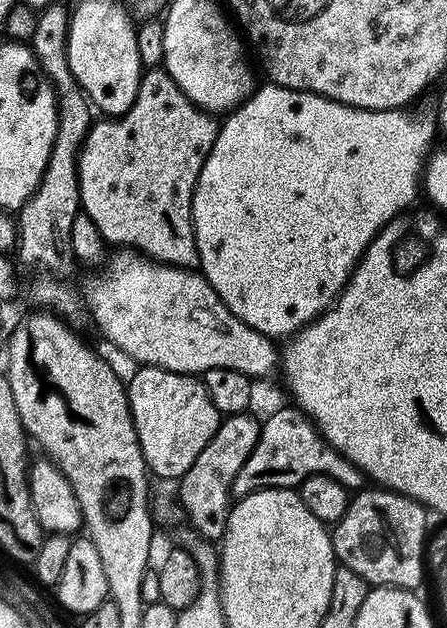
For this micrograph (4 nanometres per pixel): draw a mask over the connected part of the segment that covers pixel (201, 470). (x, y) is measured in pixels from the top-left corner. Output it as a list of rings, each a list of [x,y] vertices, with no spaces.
[[[253,412],[222,417],[215,436],[207,440],[207,448],[199,452],[195,464],[191,464],[191,468],[187,468],[187,472],[179,479],[178,486],[181,487],[178,488],[176,497],[179,499],[180,509],[189,516],[188,525],[202,538],[213,540],[218,537],[217,498],[223,497],[224,494],[228,495],[232,491],[235,476],[239,476],[239,468],[247,464],[247,456],[251,456],[259,440],[261,424],[262,419],[256,418]]]

